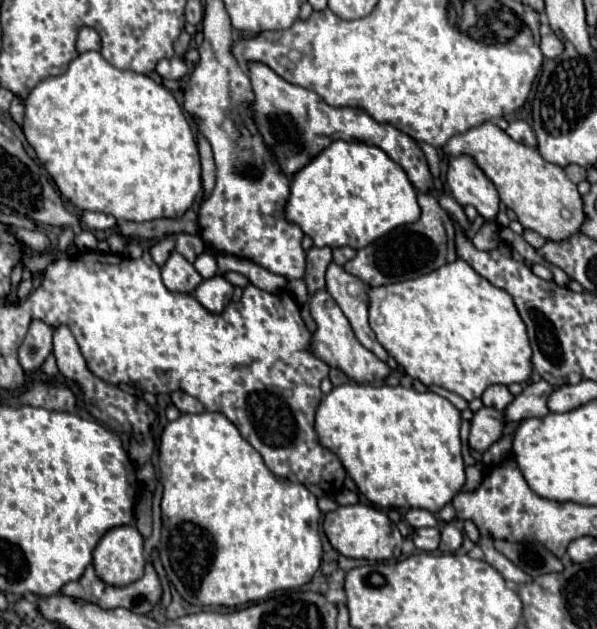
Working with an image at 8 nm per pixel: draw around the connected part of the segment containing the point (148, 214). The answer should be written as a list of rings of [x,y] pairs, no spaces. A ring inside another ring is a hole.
[[[97,51],[81,53],[63,75],[47,77],[33,87],[25,101],[23,133],[61,195],[83,211],[109,213],[117,221],[175,219],[183,217],[201,193],[195,135],[173,93],[147,75],[115,69]]]

